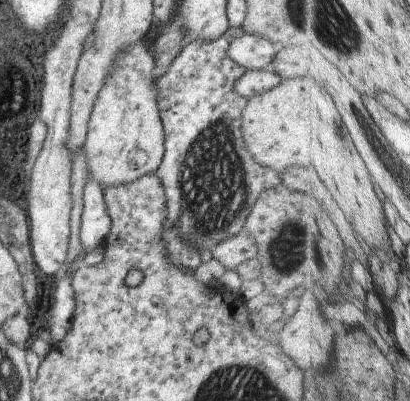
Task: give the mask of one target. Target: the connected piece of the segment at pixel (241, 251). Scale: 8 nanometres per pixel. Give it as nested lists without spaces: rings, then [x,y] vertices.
[[[240,233],[238,236],[218,242],[218,246],[214,246],[211,253],[214,260],[218,260],[222,266],[226,266],[227,271],[230,271],[235,270],[240,263],[255,258],[256,249],[249,236]]]

